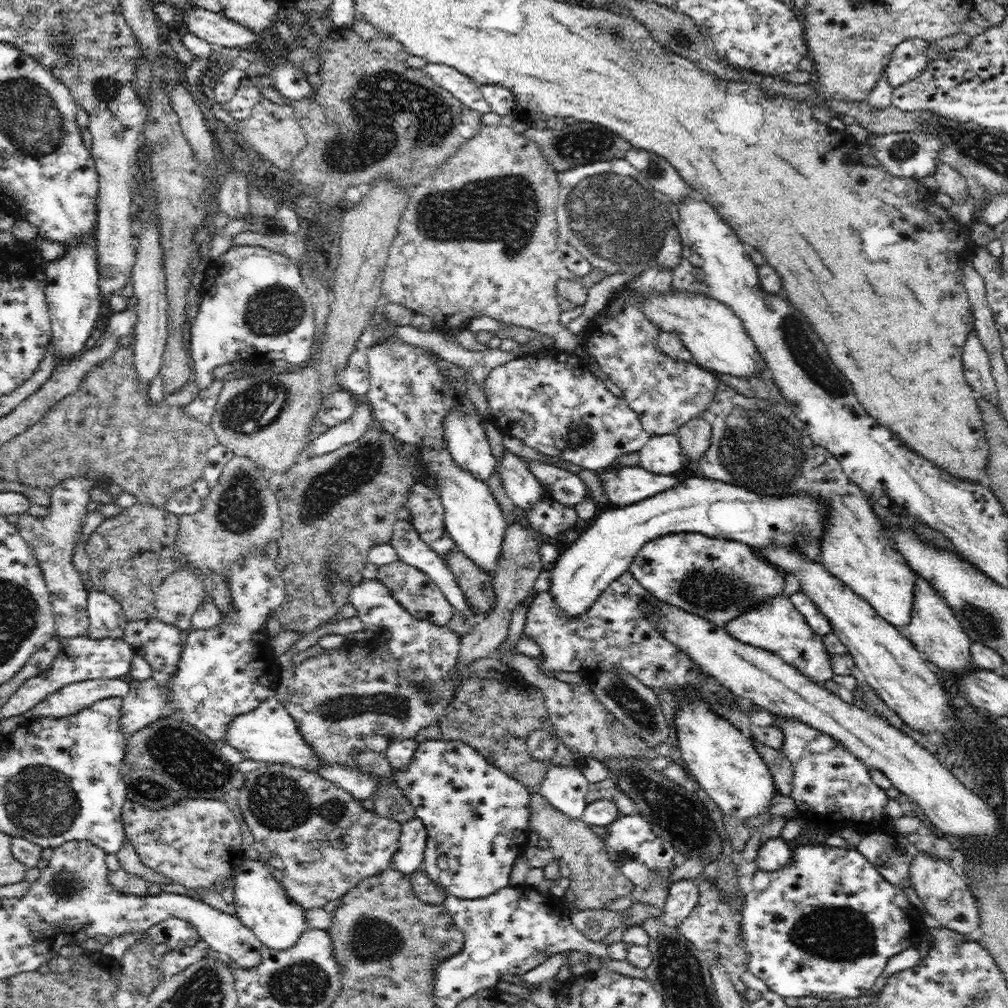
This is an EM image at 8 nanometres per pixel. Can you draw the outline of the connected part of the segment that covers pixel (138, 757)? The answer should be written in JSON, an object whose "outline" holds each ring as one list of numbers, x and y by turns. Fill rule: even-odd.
{"outline":[[162,717,135,732,125,743,125,759,121,776,127,789,127,800,149,810,160,810,182,802,184,798,222,799,222,776,238,776,236,768,222,756,220,748,204,733,186,721]]}

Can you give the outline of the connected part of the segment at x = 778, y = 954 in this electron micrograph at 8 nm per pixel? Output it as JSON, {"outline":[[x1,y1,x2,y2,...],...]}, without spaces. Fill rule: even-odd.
{"outline":[[825,844,802,845,793,851,790,864,786,864,784,868,778,868,778,870,757,869,754,873,751,889,744,896,744,906,740,914,747,958,744,969,763,980,772,992,786,1000,788,998,796,1000,803,996,820,998,820,1000,856,998,866,994,872,988,874,981,882,973,892,956,900,954,906,948,916,948,919,940,925,936,928,930,920,913,910,903,904,889,890,884,856,848,841,850,840,848,829,848]]}

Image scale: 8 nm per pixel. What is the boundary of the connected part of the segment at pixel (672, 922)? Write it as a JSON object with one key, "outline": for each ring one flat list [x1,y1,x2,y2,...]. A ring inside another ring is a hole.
{"outline":[[703,878,680,879,670,888,664,910,656,916,666,926,677,927,684,919,692,915,699,902,699,888]]}

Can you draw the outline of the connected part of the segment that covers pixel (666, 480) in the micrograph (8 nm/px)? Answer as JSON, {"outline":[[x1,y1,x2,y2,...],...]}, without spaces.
{"outline":[[640,465,604,470,600,479,609,504,615,508,636,504,678,484,674,476,654,474]]}

